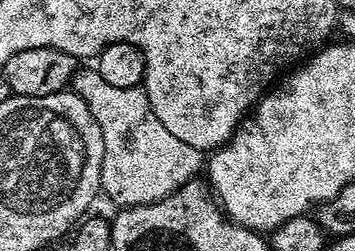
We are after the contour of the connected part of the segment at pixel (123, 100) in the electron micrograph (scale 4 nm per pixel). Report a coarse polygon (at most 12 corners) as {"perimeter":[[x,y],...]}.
{"perimeter":[[96,68],[71,89],[103,132],[101,190],[118,207],[171,196],[202,151],[155,116],[149,91]]}

